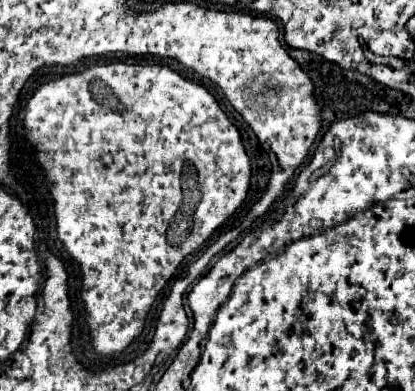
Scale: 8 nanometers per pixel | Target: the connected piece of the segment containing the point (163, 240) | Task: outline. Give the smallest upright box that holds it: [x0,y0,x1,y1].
[25,62,251,354]

